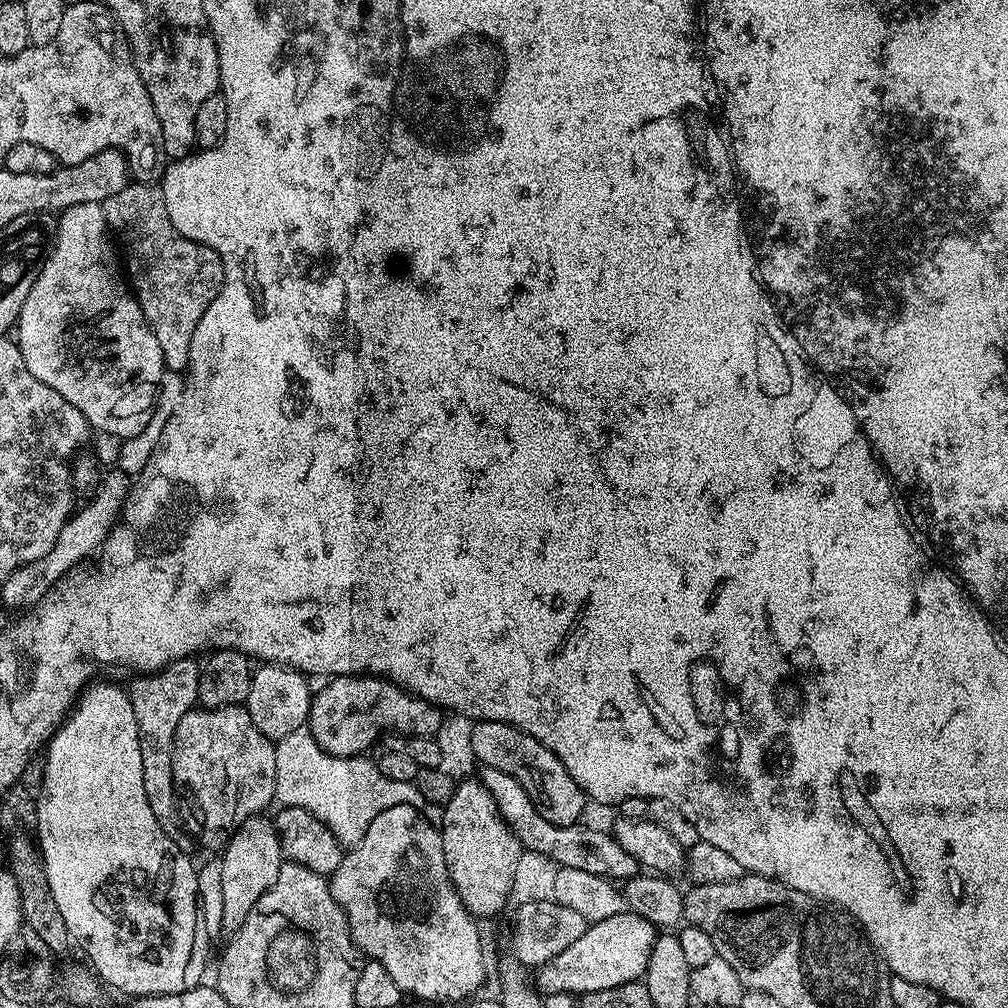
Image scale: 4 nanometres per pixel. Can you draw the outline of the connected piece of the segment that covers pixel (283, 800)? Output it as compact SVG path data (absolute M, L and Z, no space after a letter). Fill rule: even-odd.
M307 727L294 730L286 738L275 741L274 750L274 794L272 799L277 809L281 808L301 808L314 818L318 818L338 838L338 842L345 846L351 846L362 842L366 830L370 830L370 822L382 814L382 810L390 810L390 806L399 804L423 805L422 794L416 789L415 783L391 781L383 776L382 771L376 762L364 760L363 755L359 756L332 756L328 752L322 751L318 742L314 742L311 732Z

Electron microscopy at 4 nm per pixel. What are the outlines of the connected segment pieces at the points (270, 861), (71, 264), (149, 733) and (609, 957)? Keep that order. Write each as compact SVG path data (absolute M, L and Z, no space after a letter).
M267 815L251 816L232 835L219 853L218 863L222 870L222 929L225 933L237 932L246 922L254 904L274 882L278 882L278 870L286 863L276 825Z
M82 202L82 206L70 206L59 213L56 222L56 239L52 241L52 253L38 274L38 282L30 286L26 302L22 302L20 318L14 329L30 374L38 382L46 382L50 390L58 390L70 406L78 406L93 429L108 436L127 438L136 436L150 422L157 392L165 376L162 346L150 330L135 295L124 285L120 268L116 265L118 252L108 241L110 229L106 222L103 204Z
M195 659L176 660L159 672L149 672L135 677L126 691L134 706L134 718L138 718L138 746L142 750L142 787L146 789L146 802L150 802L150 811L158 818L158 826L183 851L191 853L194 841L184 831L184 820L180 817L178 786L174 782L174 746L178 722L187 712L197 707L198 678L200 664Z
M627 910L591 924L573 945L537 969L534 976L536 989L544 996L556 993L581 996L640 980L649 964L650 951L657 935L655 925Z

